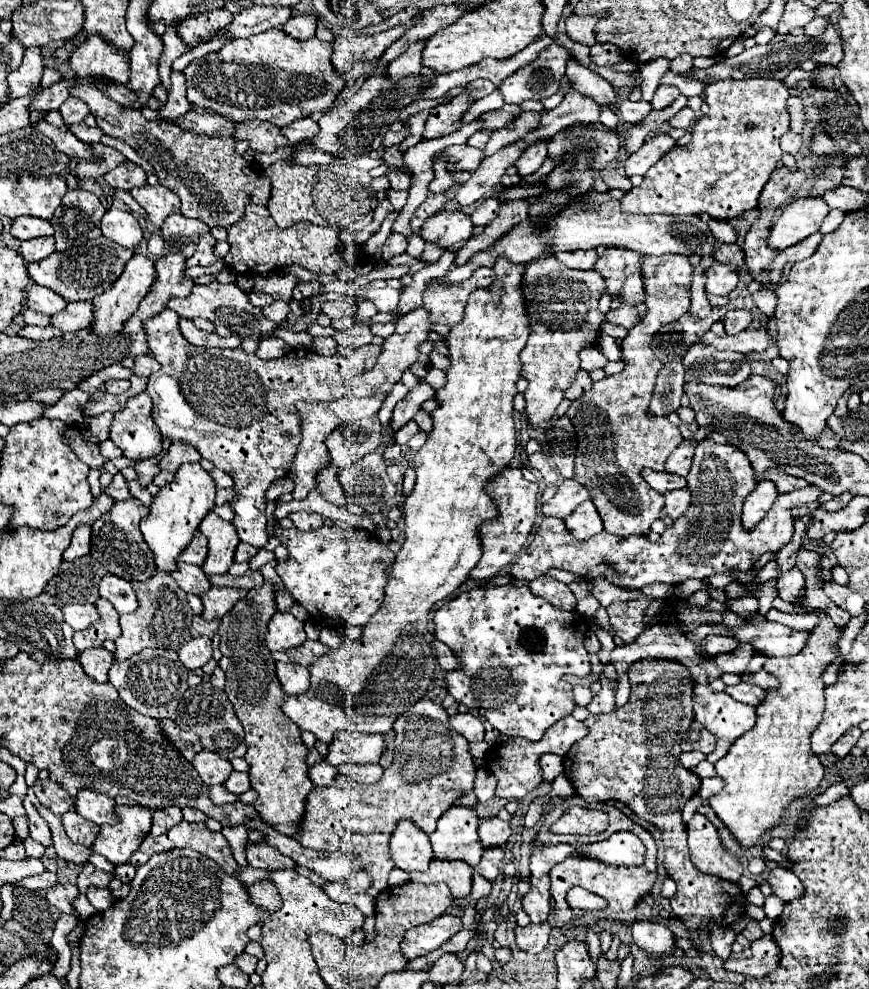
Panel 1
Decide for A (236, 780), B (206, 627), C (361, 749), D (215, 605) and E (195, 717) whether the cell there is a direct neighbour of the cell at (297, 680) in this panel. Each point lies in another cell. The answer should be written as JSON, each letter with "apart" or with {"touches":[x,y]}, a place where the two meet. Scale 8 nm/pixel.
{"A":"apart","B":"apart","C":"apart","D":"apart","E":"apart"}

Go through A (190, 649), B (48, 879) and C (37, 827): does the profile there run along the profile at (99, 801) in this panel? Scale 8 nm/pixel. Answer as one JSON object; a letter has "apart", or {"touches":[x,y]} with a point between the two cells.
{"A":"apart","B":"apart","C":"apart"}

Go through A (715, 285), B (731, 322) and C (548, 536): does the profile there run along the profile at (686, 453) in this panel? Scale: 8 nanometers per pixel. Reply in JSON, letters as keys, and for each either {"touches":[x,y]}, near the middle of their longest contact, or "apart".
{"A":"apart","B":"apart","C":{"touches":[692,459]}}

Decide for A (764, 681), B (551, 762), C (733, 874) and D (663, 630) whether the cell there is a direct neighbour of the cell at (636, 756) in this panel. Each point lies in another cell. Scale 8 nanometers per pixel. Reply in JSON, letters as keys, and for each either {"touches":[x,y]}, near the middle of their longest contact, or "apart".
{"A":"apart","B":{"touches":[563,764]},"C":{"touches":[695,865]},"D":{"touches":[656,659]}}

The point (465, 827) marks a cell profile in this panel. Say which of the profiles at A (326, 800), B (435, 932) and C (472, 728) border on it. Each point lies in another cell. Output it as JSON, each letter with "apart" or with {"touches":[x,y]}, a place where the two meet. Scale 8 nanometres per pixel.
{"A":{"touches":[438,818]},"B":"apart","C":"apart"}

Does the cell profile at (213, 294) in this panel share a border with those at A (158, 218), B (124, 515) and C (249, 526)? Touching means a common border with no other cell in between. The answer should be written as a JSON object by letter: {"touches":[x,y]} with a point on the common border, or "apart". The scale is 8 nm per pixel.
{"A":"apart","B":"apart","C":{"touches":[174,311]}}

